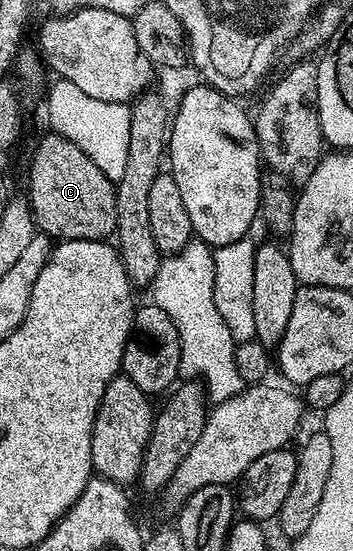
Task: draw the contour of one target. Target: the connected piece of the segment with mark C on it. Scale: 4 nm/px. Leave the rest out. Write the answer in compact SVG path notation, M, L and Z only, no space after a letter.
M46 134L35 144L35 153L31 156L31 165L27 168L27 193L25 199L31 207L31 217L35 219L35 227L42 235L50 236L56 241L64 240L107 240L114 237L115 227L117 226L117 202L115 201L115 184L105 174L101 174L101 170L97 170L97 164L79 146L73 146L73 142L69 142L69 138L57 136L54 134Z

